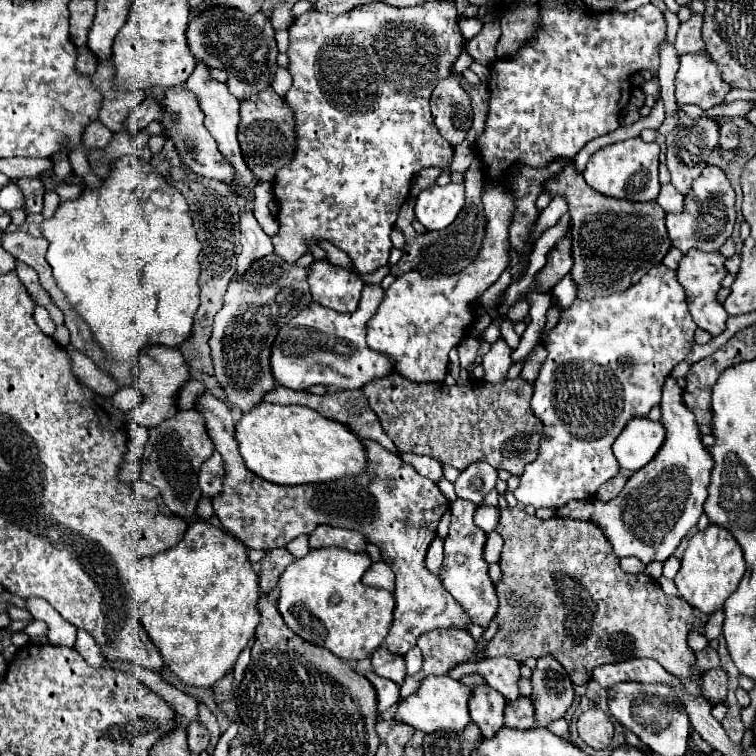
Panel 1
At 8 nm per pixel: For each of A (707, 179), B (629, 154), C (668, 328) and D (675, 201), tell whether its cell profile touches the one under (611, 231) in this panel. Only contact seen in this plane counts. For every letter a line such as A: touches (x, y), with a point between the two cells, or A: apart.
A: touches (666, 230)
B: touches (613, 196)
C: touches (619, 291)
D: touches (661, 206)

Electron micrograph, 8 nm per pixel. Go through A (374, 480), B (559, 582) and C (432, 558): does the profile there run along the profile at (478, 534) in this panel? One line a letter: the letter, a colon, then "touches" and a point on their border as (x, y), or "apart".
A: touches (454, 598)
B: touches (497, 600)
C: touches (443, 557)

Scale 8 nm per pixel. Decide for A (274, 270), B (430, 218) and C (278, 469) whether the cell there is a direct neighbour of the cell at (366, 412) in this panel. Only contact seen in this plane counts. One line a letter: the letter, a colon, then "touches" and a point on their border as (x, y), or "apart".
A: touches (269, 392)
B: apart
C: touches (319, 413)

